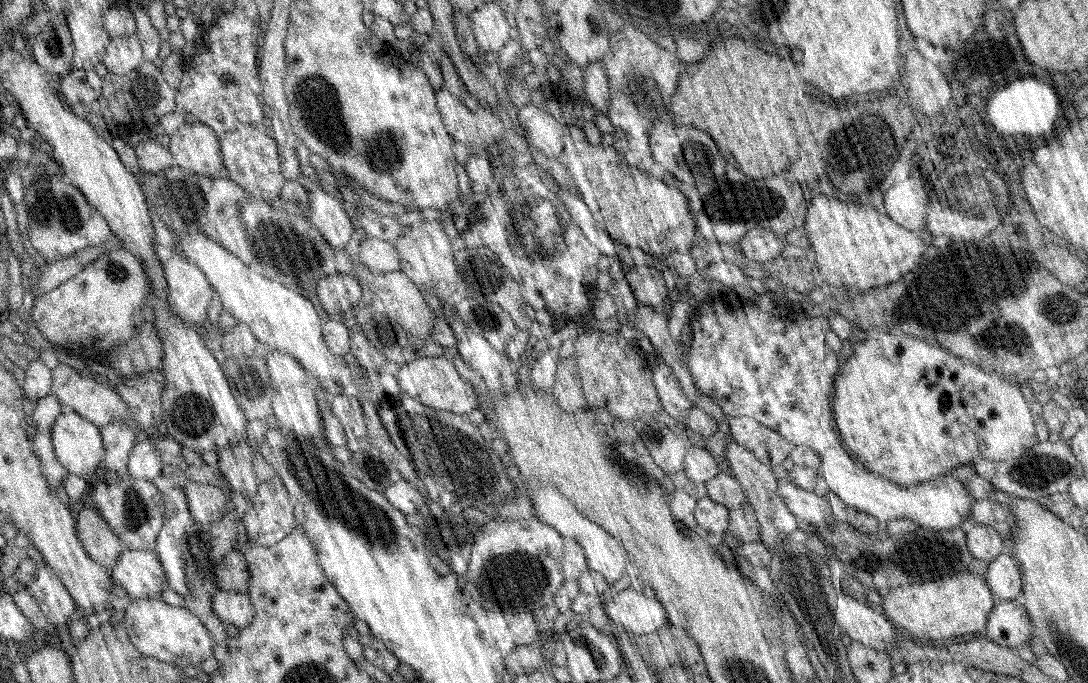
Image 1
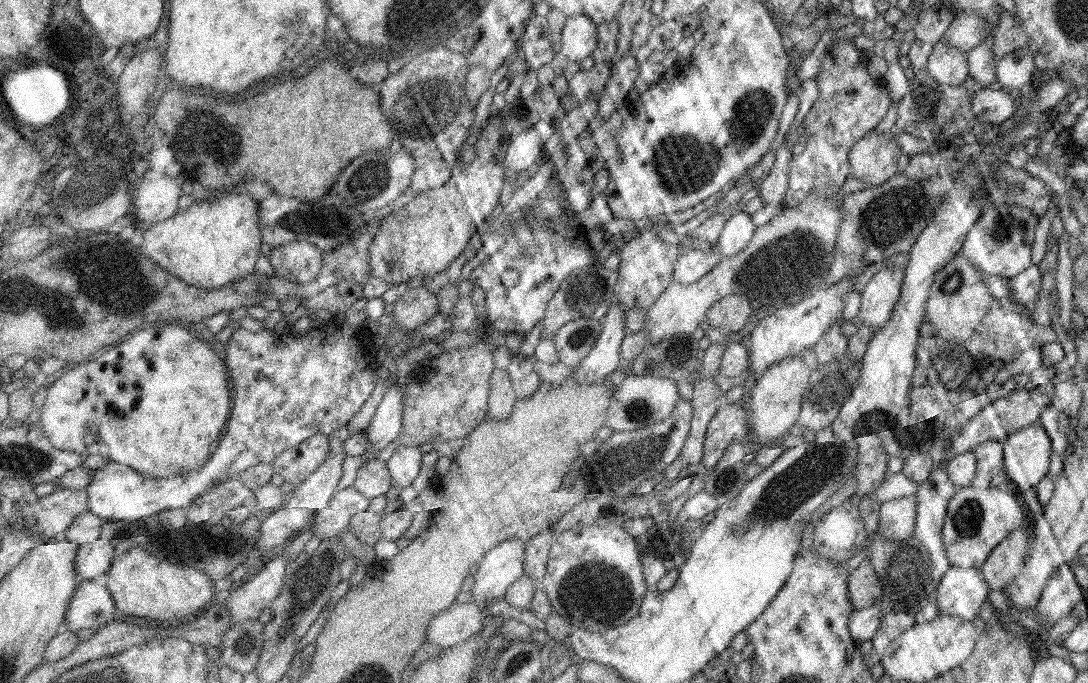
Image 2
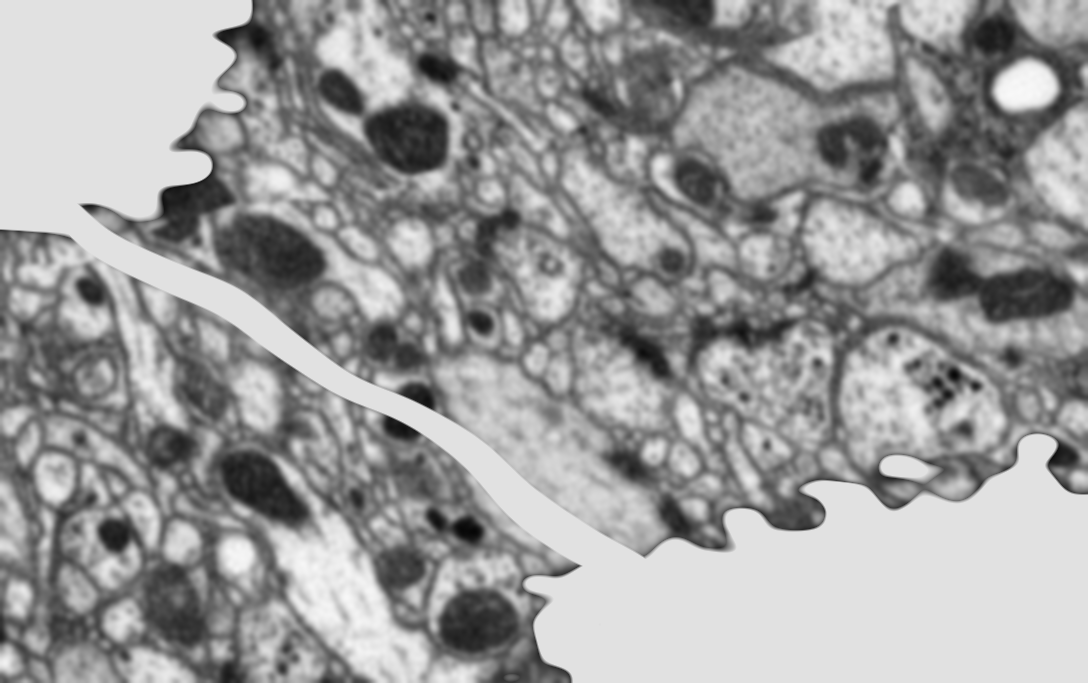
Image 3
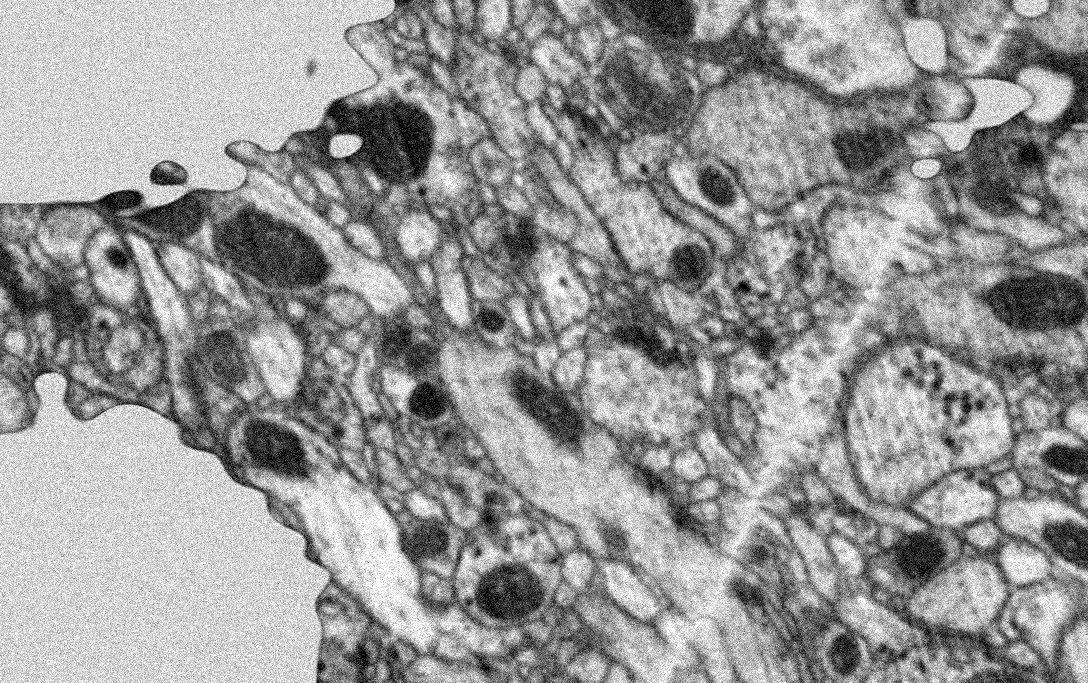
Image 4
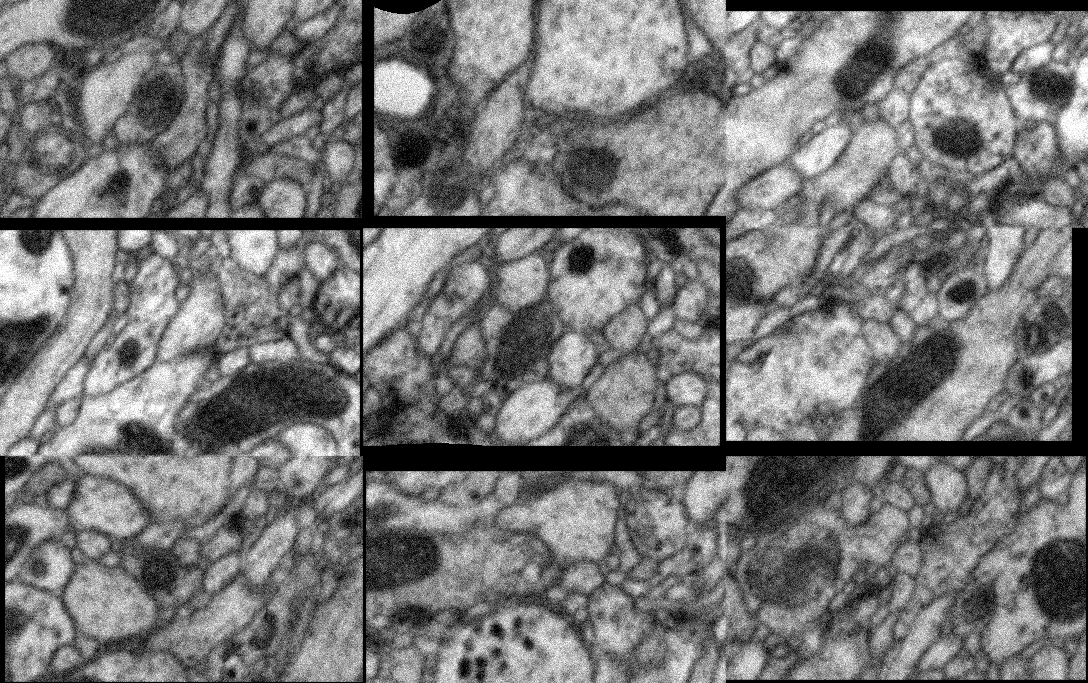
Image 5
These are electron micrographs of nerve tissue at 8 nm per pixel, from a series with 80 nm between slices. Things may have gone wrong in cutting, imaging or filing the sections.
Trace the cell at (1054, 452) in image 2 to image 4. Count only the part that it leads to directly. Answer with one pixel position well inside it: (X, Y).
(73, 394)

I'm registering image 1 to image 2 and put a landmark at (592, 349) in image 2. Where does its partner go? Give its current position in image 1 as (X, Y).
(475, 331)

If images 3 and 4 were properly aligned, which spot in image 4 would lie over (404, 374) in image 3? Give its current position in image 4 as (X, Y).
(419, 372)

